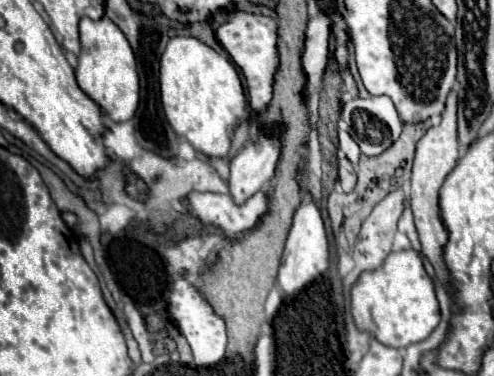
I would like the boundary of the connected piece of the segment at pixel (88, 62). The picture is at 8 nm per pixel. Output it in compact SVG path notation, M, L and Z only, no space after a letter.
M83 17L79 23L81 35L81 53L79 65L75 69L79 87L101 107L105 117L111 121L127 121L135 115L139 105L139 77L137 77L137 61L131 53L131 45L127 45L127 37L123 31L109 19L101 17L97 21Z

